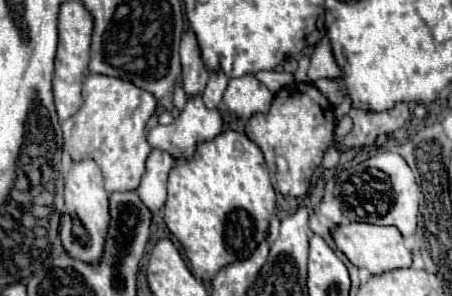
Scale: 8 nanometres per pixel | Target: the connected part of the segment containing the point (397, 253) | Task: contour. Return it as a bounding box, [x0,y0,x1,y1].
[332,222,412,274]

